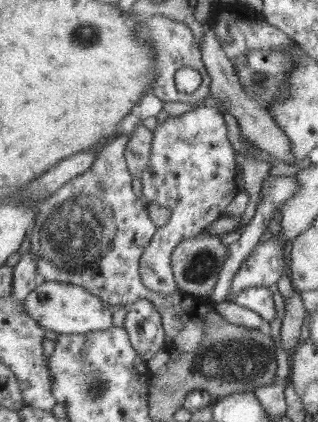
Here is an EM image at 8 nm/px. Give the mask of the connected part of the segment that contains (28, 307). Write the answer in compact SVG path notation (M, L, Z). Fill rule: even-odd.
M39 282L22 303L23 310L46 330L59 334L88 334L113 327L113 307L100 296L93 295L88 288L67 282ZM41 295L44 301L41 301Z

